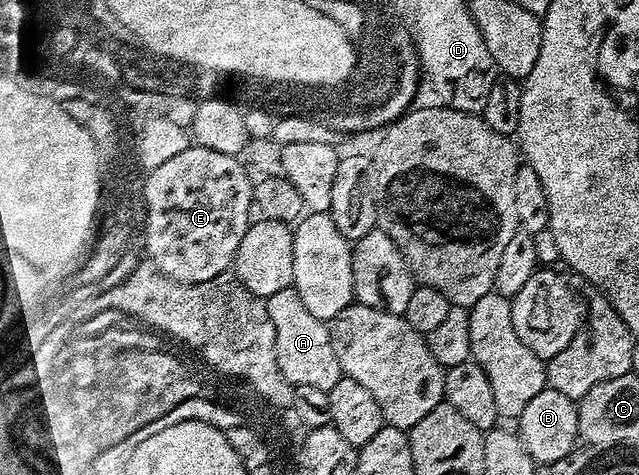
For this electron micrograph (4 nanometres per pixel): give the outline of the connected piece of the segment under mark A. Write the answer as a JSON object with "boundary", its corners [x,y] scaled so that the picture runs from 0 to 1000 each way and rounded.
{"boundary":[[[462,606],[433,613],[416,632],[423,680],[429,680],[435,781],[441,781],[441,789],[448,789],[451,804],[460,813],[498,815],[498,823],[515,827],[535,789],[529,747],[523,747],[518,691],[504,672],[485,663]]]}

